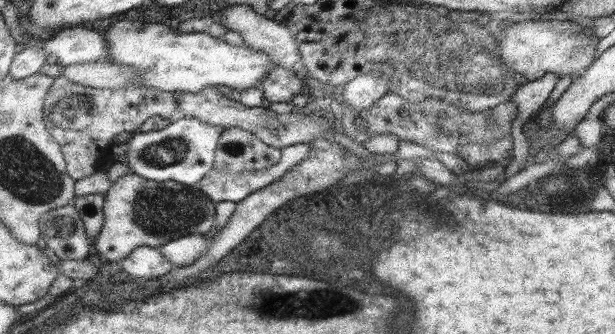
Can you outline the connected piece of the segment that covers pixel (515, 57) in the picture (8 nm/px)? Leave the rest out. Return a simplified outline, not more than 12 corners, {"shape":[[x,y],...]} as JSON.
{"shape":[[553,17],[493,34],[504,67],[526,81],[575,79],[599,40]]}

